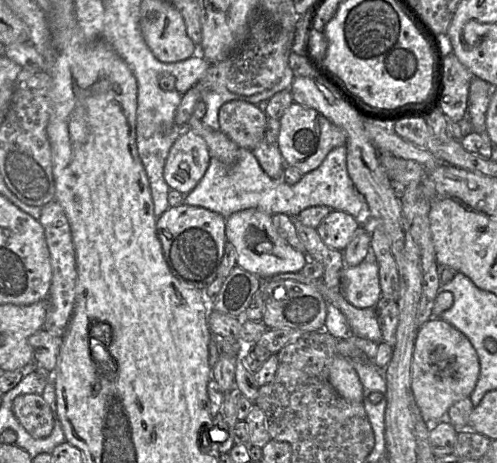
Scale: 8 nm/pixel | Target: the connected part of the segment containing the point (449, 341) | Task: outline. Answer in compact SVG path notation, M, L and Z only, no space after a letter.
M432 317L418 329L411 366L411 390L428 424L445 420L454 403L469 398L479 374L480 362L475 348L464 334L448 322Z

